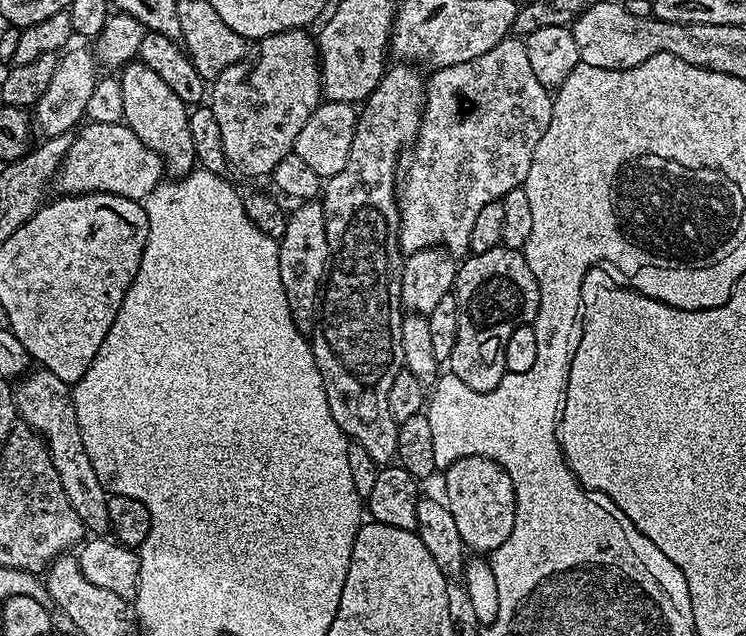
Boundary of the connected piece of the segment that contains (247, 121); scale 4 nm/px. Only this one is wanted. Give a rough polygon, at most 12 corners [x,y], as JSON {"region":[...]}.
{"region":[[304,28],[210,84],[224,159],[271,177],[322,102]]}

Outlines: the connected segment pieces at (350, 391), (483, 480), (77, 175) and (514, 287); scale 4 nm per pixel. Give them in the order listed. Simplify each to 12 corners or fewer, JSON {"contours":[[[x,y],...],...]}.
{"contours":[[[419,67],[385,71],[322,188],[330,267],[312,353],[378,466],[404,368],[400,151]],[[473,454],[443,469],[442,496],[469,553],[514,530],[510,474]],[[88,122],[60,163],[65,196],[142,202],[164,161],[127,124]],[[523,251],[456,269],[458,338],[446,364],[491,392],[510,334],[538,314]]]}

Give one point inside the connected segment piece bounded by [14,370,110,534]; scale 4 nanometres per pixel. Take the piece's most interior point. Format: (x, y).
(43, 402)

